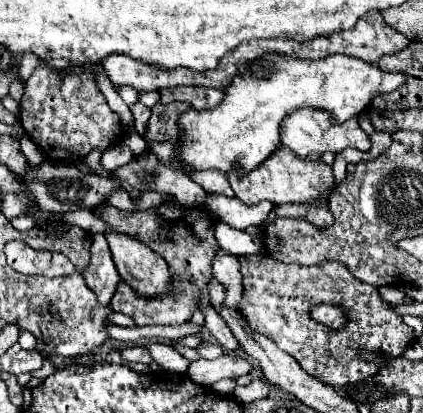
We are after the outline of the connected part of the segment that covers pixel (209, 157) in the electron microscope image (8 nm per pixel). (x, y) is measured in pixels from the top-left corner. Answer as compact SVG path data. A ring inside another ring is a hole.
M266 53L260 61L254 61L244 77L236 77L232 85L226 89L224 101L216 105L210 111L184 111L176 125L178 125L178 137L176 137L176 153L178 161L182 165L184 173L192 171L204 171L204 169L216 169L222 173L230 173L232 169L238 171L238 175L250 173L256 169L256 165L264 163L278 147L282 147L280 141L280 125L284 117L294 113L296 109L322 109L330 113L332 123L344 123L352 117L356 117L360 111L364 111L370 101L380 93L390 93L398 85L406 81L404 73L388 73L380 71L376 65L370 65L366 61L360 61L356 57L348 55L332 55L318 61L306 61L298 57L284 57L276 53Z

